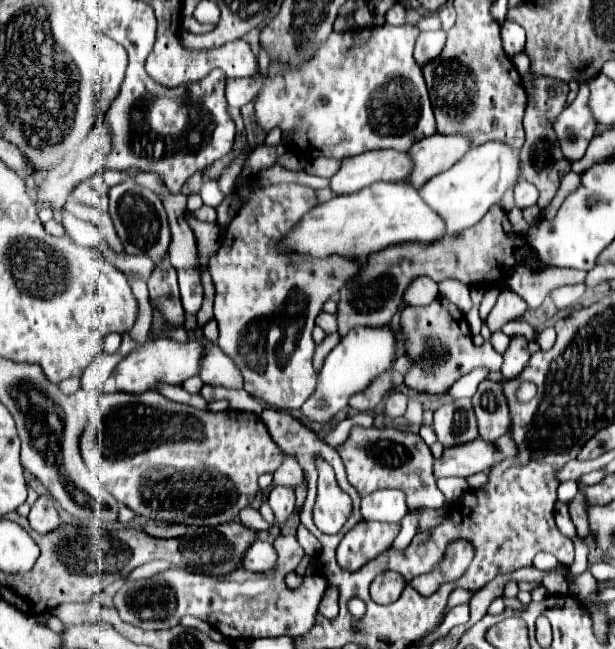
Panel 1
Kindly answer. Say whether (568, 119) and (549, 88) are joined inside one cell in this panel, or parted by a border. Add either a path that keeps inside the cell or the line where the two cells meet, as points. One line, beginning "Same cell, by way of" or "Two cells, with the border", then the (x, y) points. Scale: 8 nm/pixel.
Two cells, with the border (567, 105), (556, 117), (553, 128), (564, 157), (571, 162)

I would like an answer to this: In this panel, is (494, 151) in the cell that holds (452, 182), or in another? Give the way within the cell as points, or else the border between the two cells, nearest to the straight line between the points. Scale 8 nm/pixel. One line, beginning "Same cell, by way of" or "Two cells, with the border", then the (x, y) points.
Same cell, by way of (475, 171)

